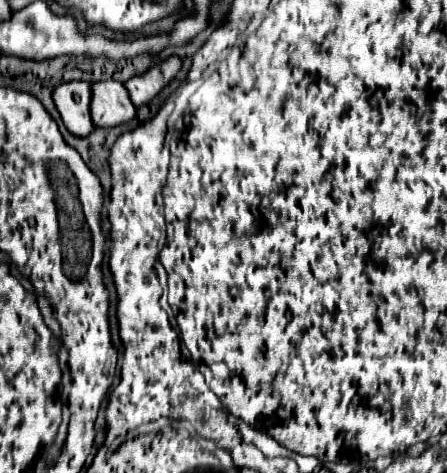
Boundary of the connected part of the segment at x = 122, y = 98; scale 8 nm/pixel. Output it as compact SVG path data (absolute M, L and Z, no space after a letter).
M102 81L92 85L92 121L96 127L116 127L136 117L136 107L128 89L118 81Z

